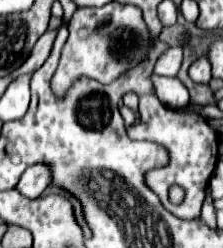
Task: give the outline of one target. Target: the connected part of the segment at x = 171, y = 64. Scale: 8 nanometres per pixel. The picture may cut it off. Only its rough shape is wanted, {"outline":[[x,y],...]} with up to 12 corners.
{"outline":[[169,48],[159,56],[153,72],[177,76],[181,48]]}

